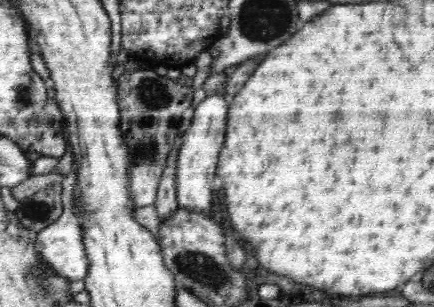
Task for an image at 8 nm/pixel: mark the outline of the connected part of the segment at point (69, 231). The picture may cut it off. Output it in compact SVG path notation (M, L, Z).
M71 172L65 176L61 182L63 185L61 204L63 205L62 215L53 222L48 224L47 228L40 229L34 236L34 247L41 261L47 264L49 268L55 270L56 274L61 275L70 281L84 280L88 272L88 257L83 246L83 234L80 230L80 220L73 212L73 190L75 190L75 176Z

